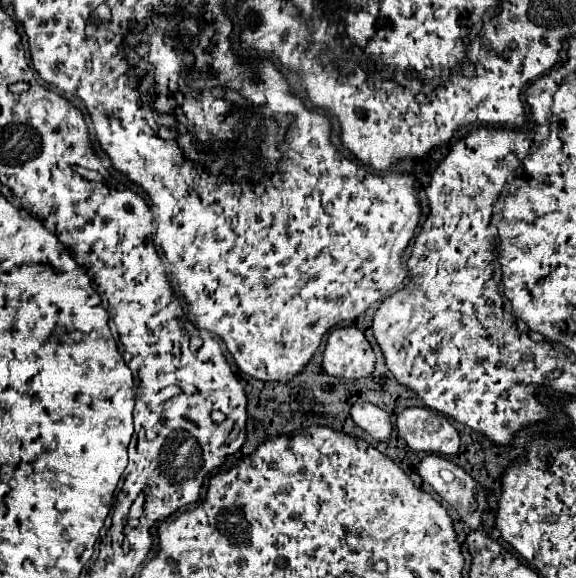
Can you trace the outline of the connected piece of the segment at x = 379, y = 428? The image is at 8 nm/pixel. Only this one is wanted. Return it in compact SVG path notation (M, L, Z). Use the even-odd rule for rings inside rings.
M355 402L351 406L351 418L357 426L361 426L367 434L371 434L379 442L387 442L393 430L389 414L369 402Z

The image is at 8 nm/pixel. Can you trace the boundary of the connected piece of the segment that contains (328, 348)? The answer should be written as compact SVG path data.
M337 326L325 344L323 370L339 378L365 378L373 372L375 354L357 326Z

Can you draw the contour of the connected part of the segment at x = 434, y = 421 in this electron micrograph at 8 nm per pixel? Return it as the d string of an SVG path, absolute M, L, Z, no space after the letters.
M411 406L397 414L397 432L411 450L433 454L455 454L459 450L459 434L447 416L425 406Z

